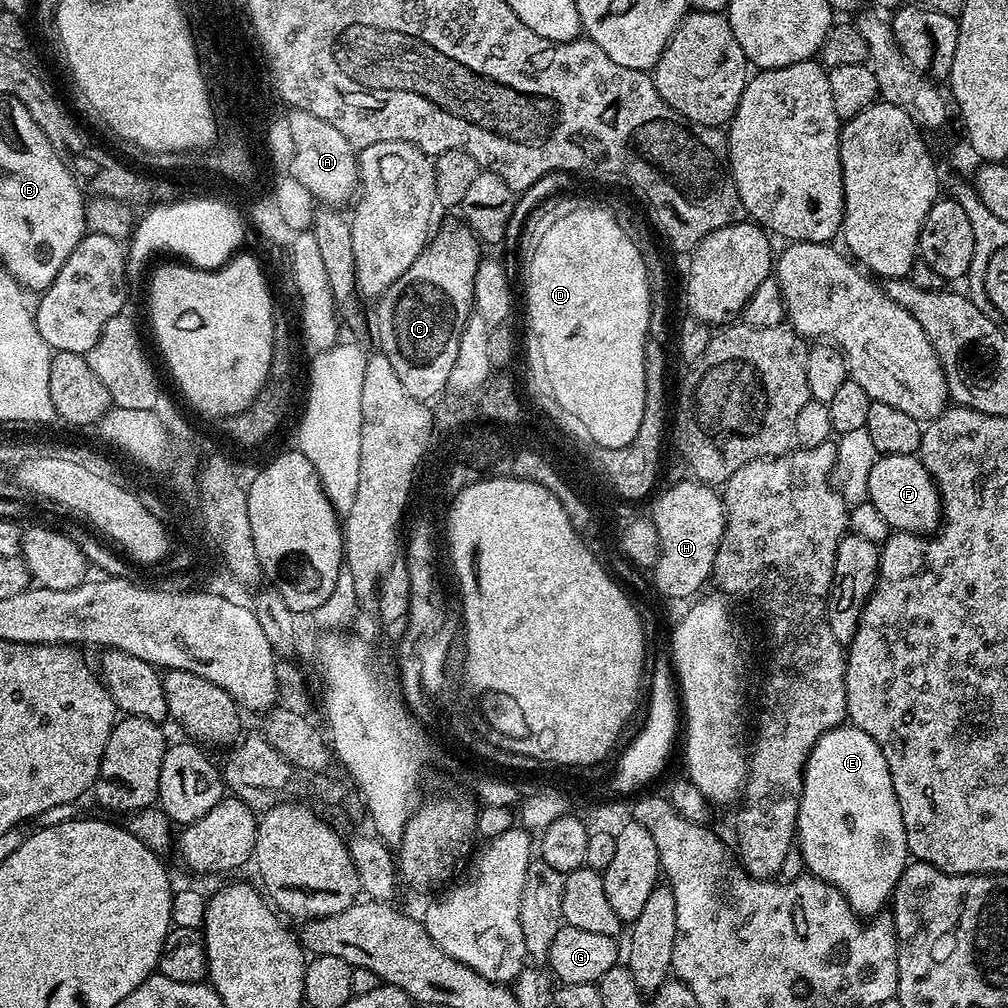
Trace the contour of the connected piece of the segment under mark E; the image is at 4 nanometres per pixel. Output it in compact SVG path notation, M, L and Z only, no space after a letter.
M841 726L818 738L804 765L804 789L796 815L795 835L798 848L800 844L800 852L804 855L804 864L808 867L805 869L817 880L833 884L857 916L875 917L883 909L880 907L891 901L898 878L902 878L910 863L910 853L902 810L894 794L894 782L890 778L886 758L870 734L855 726Z

